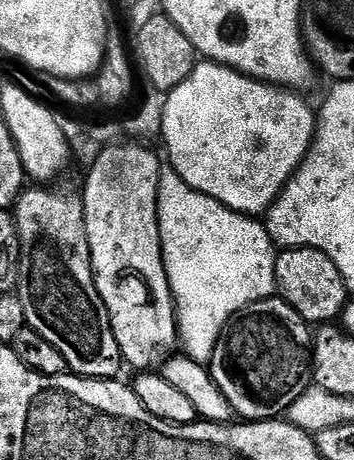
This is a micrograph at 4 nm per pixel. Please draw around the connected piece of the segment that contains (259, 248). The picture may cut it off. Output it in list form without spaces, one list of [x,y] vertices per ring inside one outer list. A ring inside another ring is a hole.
[[[171,168],[162,169],[161,179],[159,180],[159,192],[157,193],[157,219],[159,220],[159,232],[161,233],[161,251],[165,257],[165,271],[169,277],[169,287],[173,293],[173,305],[177,308],[177,333],[180,345],[185,345],[183,350],[184,357],[195,360],[202,364],[207,364],[213,359],[215,344],[223,332],[225,325],[229,323],[229,318],[238,314],[240,310],[246,310],[251,304],[262,302],[265,298],[274,297],[277,289],[275,280],[275,264],[277,263],[278,251],[273,245],[271,236],[265,231],[264,221],[247,214],[236,214],[231,208],[227,208],[219,200],[191,188],[178,176]]]

